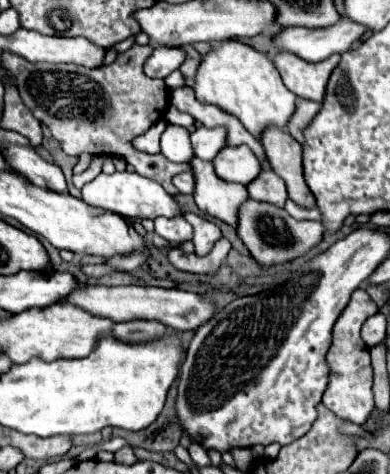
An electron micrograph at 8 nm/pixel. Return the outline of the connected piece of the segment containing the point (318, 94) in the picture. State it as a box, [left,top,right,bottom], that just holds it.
[273,52,339,102]

